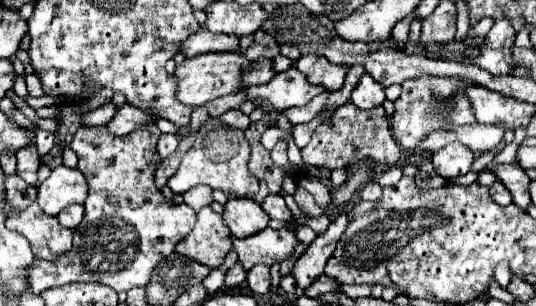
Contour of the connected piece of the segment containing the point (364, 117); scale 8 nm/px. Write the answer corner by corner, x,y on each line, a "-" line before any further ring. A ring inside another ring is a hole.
349,103
347,107
339,107
339,111
335,111
327,121
323,121
315,129
309,145
303,149
303,161
307,165
325,167
325,169
349,167
361,161
395,165
399,157
401,157
401,149
391,135
389,121
385,117
383,107
375,107
371,111
359,111
353,103

